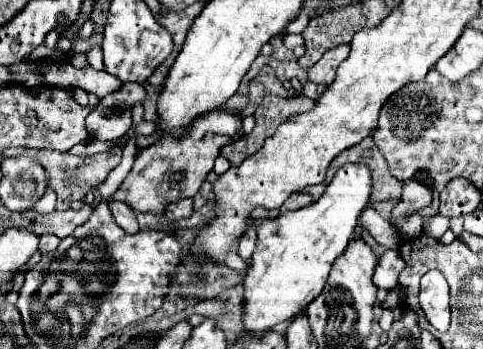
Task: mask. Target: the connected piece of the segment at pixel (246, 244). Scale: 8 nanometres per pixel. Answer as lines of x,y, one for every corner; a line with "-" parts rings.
249,226
247,232
241,236
241,244
239,244
239,256
243,260
249,260
253,250
255,250
255,240
257,240
257,232
255,232
255,226

